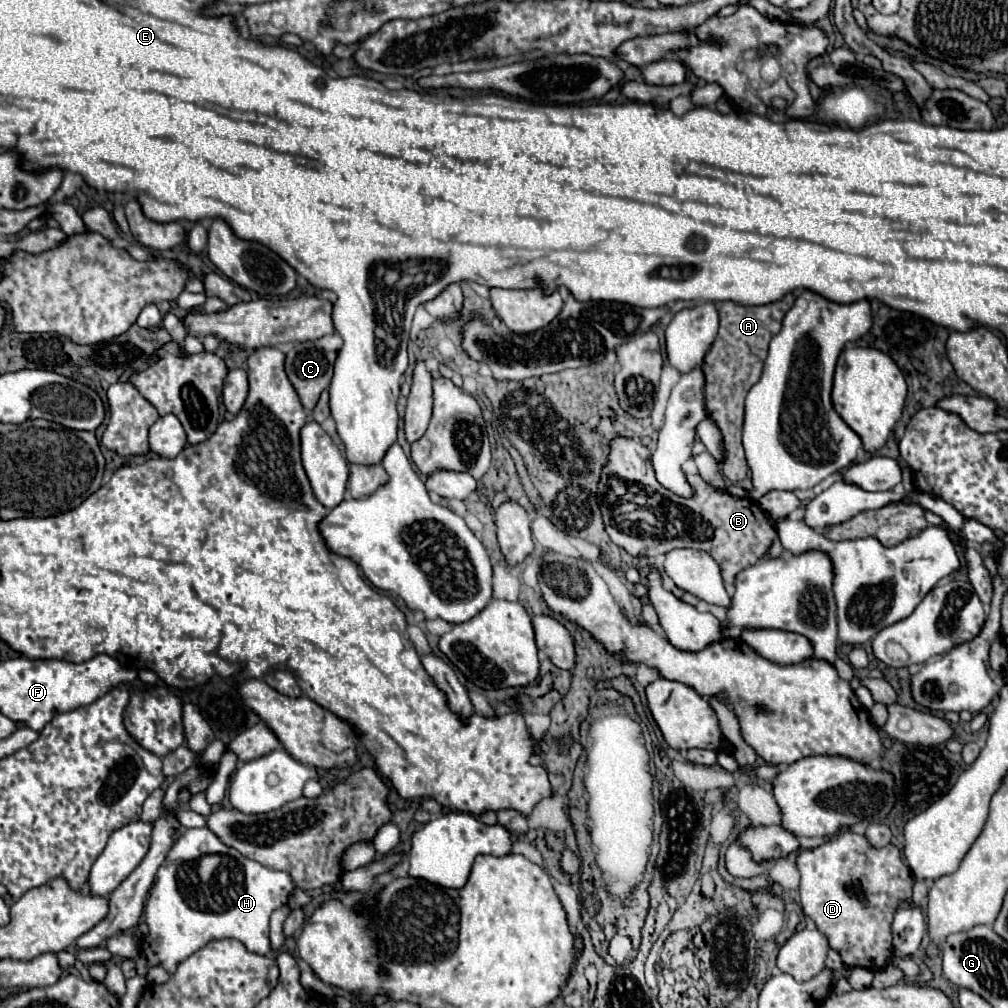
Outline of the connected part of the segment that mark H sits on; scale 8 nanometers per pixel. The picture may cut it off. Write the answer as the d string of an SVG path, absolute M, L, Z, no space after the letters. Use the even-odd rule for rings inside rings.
M209 828L183 830L179 834L179 838L175 840L173 848L169 850L167 860L161 864L161 868L157 872L157 880L155 880L151 892L149 892L149 900L147 900L147 908L145 908L145 922L149 926L149 934L141 942L141 952L147 958L147 966L149 968L161 966L169 974L173 974L177 970L177 966L183 960L187 960L191 954L195 954L197 950L201 950L209 942L223 940L223 938L241 940L249 952L263 954L263 956L271 954L269 916L271 916L273 910L287 904L293 890L295 890L295 884L293 884L293 880L287 872L269 870L269 868L261 866L259 862L245 858L235 848L223 844ZM205 854L221 854L223 860L221 860L221 864L219 864L219 868L213 876L213 886L211 888L195 888L195 880L193 880L195 878L195 862ZM215 892L221 896L219 902L213 896Z

